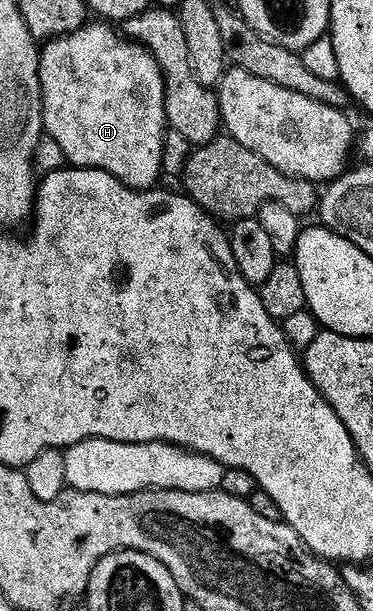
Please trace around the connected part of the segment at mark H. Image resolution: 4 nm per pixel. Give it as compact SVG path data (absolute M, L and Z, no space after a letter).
M97 21L97 24L89 23L79 28L75 33L65 35L61 39L50 39L40 48L41 64L39 65L39 81L41 82L41 100L45 108L45 133L48 138L56 141L63 148L66 164L74 167L96 167L99 171L111 173L123 185L133 187L137 191L147 191L158 186L157 178L163 175L163 164L165 161L165 136L168 134L169 126L166 119L166 91L165 78L158 62L145 47L140 43L117 35L116 28L110 24Z

